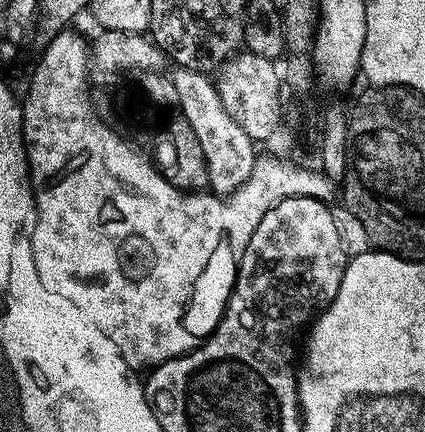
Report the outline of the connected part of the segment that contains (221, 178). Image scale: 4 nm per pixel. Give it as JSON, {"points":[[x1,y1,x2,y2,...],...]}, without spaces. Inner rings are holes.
{"points":[[176,67,171,77,180,98,180,113,187,119,199,139,206,166,209,170,209,186,221,196,232,195,245,183,254,166,256,145,243,132,241,126,223,108,216,83,206,74,193,69]]}

